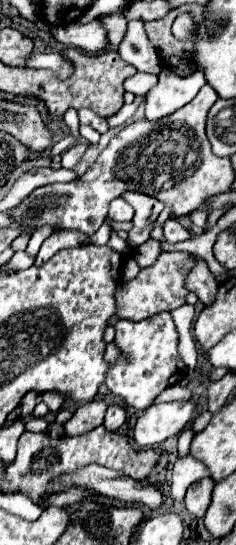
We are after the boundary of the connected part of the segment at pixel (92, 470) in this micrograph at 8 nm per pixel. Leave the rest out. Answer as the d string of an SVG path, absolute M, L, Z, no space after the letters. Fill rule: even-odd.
M89 464L75 472L55 476L47 484L49 496L69 490L69 488L91 490L95 494L117 498L127 504L145 504L149 508L157 508L161 504L161 492L157 488L145 486L145 484L141 486L137 480L131 480L123 472L115 472L99 464Z

